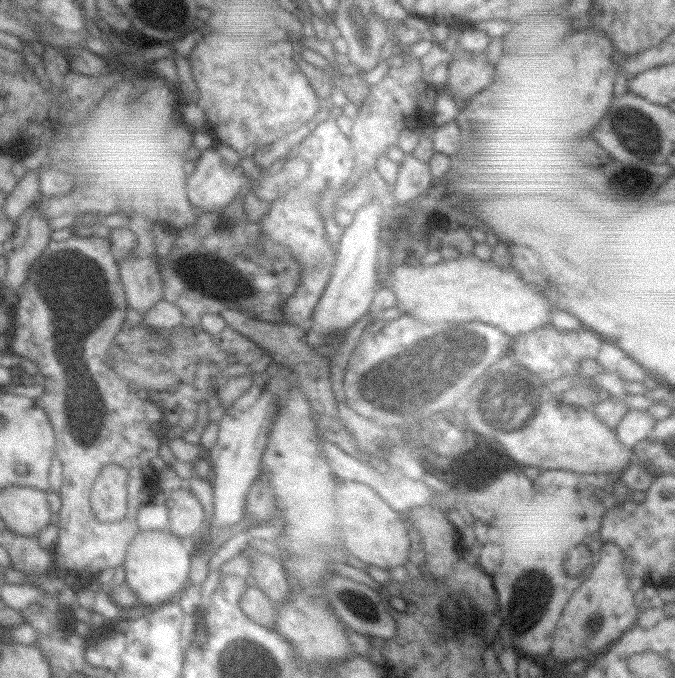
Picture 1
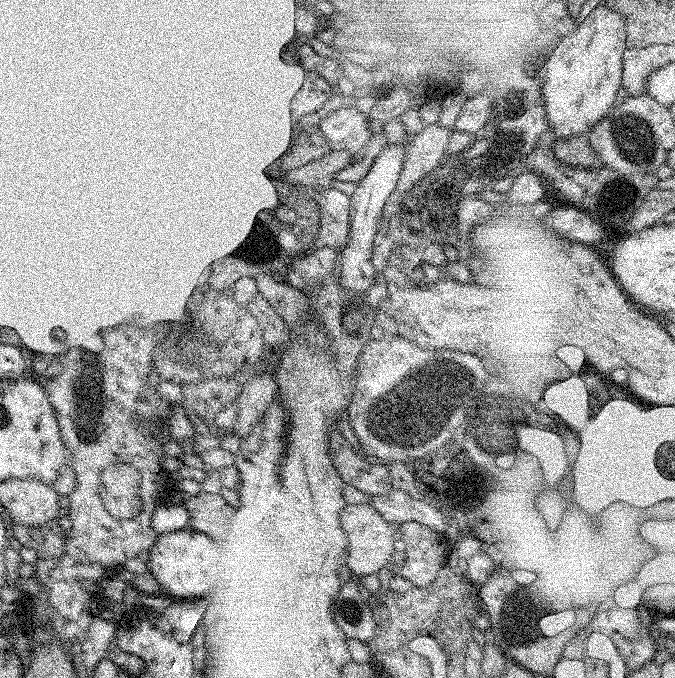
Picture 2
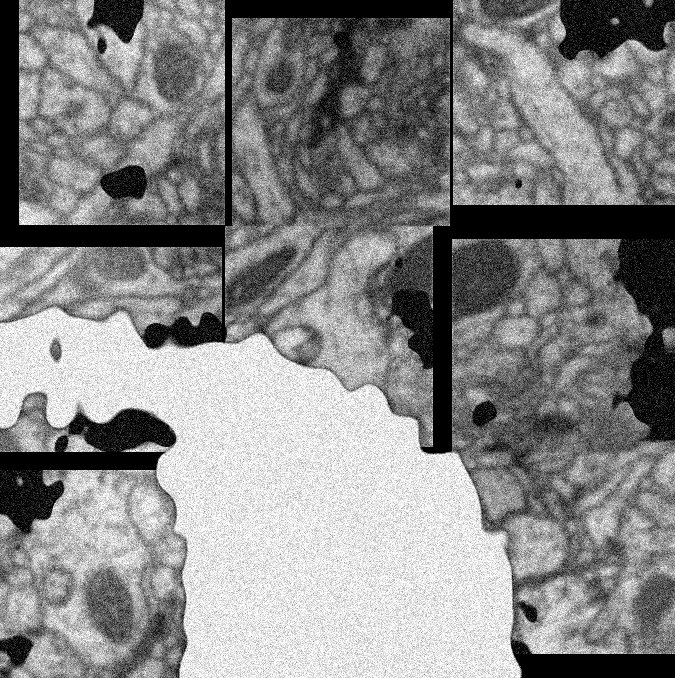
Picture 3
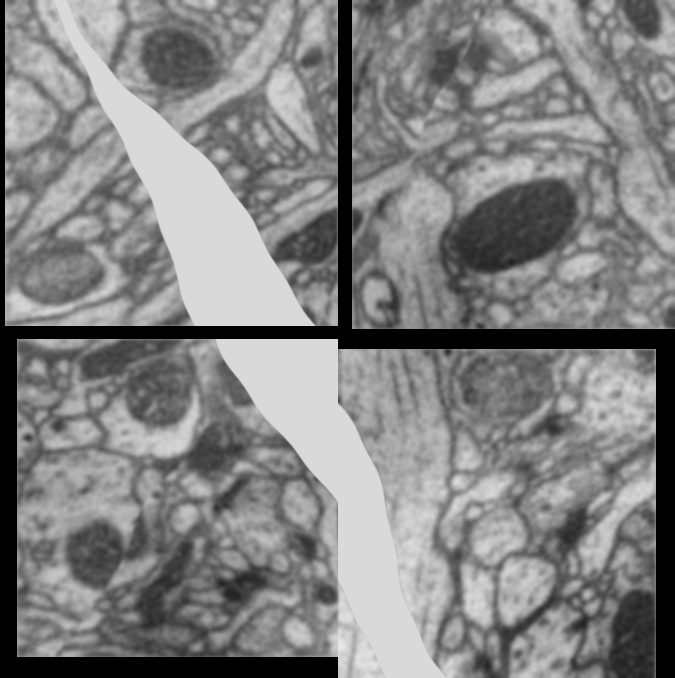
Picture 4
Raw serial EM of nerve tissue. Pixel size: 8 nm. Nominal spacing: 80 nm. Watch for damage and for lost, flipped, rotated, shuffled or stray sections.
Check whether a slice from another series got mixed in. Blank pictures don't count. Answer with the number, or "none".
none

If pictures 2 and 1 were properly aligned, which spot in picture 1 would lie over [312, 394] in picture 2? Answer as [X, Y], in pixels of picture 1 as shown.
[282, 396]

